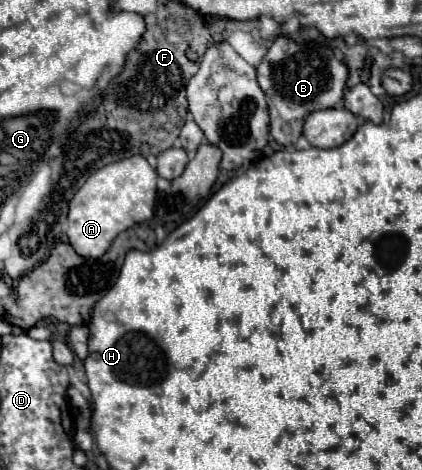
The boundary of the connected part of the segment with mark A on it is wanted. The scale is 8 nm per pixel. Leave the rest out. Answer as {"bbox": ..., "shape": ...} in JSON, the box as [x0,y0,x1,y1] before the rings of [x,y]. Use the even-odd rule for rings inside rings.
{"bbox":[67,155,157,259],"shape":[[[141,155],[115,161],[103,169],[97,169],[87,177],[83,187],[69,203],[67,237],[73,249],[89,259],[101,257],[111,241],[125,229],[143,223],[153,217],[157,197],[157,173]]]}

